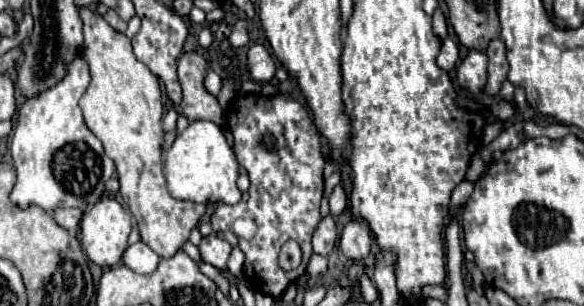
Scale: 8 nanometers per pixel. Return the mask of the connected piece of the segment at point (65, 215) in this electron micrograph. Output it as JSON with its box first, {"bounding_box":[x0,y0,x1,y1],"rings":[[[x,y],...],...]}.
{"bounding_box":[53,207,83,235],"rings":[[[69,207],[69,209],[55,209],[55,211],[53,211],[55,223],[59,223],[59,225],[61,225],[63,229],[67,229],[71,235],[77,233],[81,215],[83,215],[81,209],[73,209],[73,207]]]}

